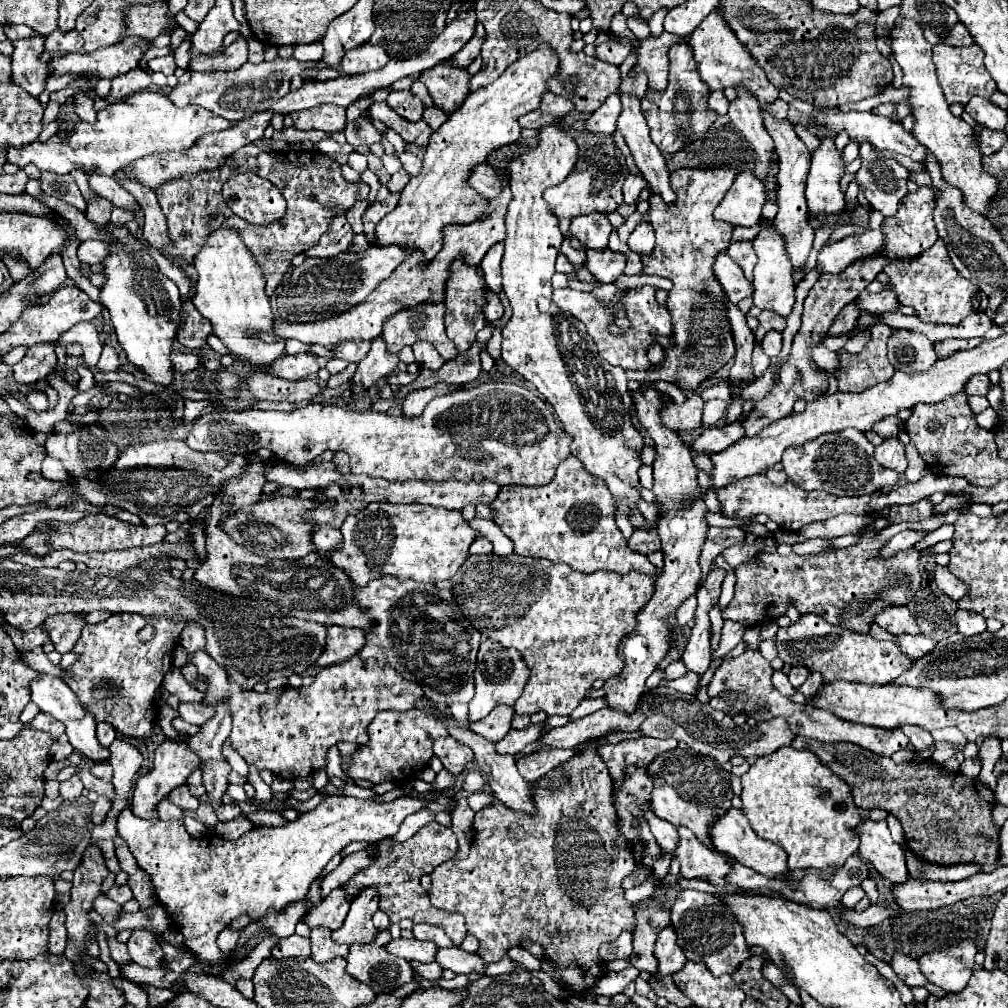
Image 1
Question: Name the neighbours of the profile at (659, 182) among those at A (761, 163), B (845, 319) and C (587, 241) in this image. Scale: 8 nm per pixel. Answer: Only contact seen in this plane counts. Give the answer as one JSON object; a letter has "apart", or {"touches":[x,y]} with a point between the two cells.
{"A":"apart","B":"apart","C":"apart"}

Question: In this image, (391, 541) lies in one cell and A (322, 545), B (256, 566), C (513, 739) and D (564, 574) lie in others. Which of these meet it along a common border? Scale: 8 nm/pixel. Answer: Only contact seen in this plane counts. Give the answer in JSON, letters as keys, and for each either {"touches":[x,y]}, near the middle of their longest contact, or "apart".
{"A":{"touches":[337,545]},"B":{"touches":[342,571]},"C":"apart","D":{"touches":[460,566]}}

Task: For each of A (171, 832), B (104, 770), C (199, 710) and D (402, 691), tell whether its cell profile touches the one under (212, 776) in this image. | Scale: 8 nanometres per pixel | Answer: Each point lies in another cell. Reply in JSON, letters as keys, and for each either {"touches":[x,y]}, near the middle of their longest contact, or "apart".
{"A":"apart","B":"apart","C":{"touches":[210,718]},"D":{"touches":[231,714]}}

